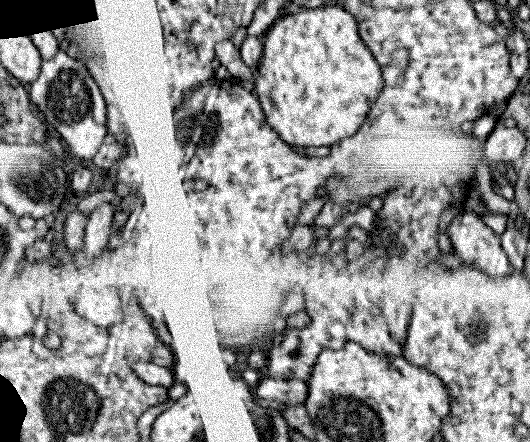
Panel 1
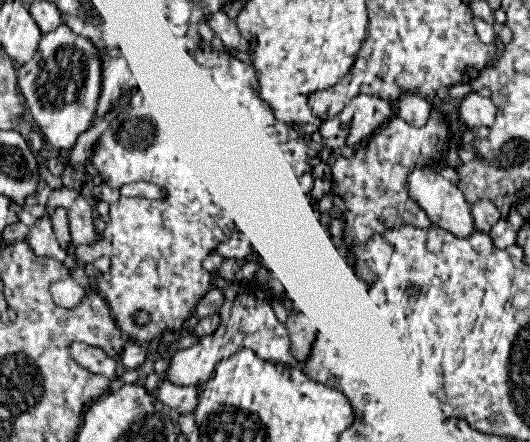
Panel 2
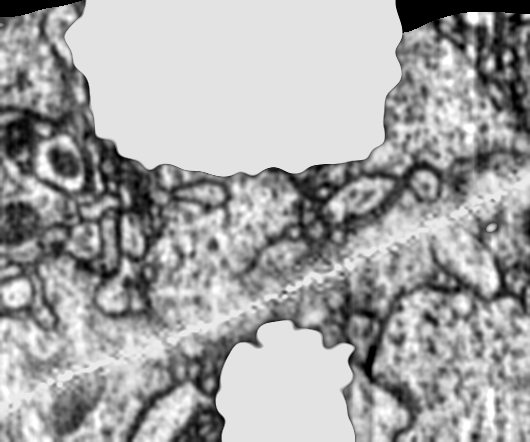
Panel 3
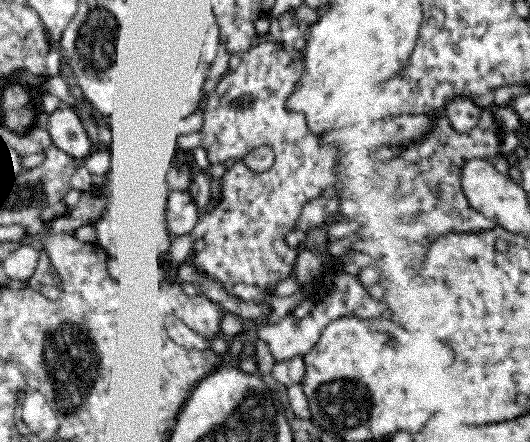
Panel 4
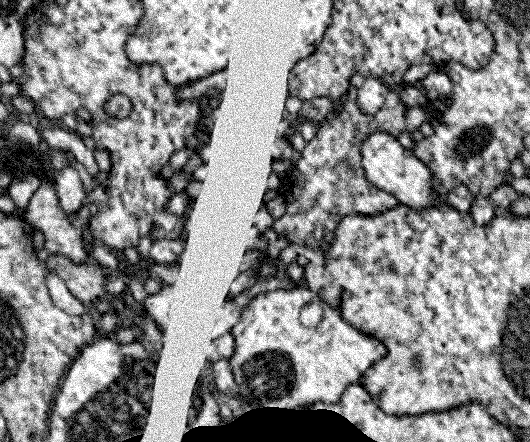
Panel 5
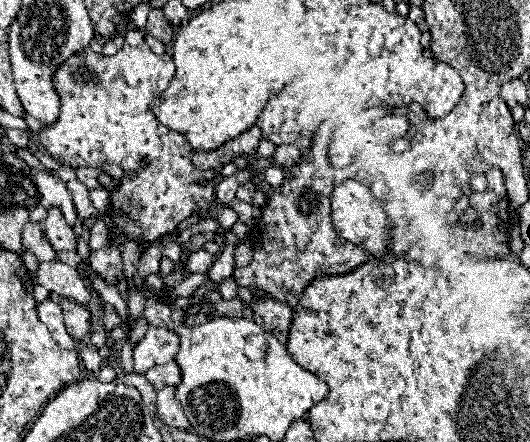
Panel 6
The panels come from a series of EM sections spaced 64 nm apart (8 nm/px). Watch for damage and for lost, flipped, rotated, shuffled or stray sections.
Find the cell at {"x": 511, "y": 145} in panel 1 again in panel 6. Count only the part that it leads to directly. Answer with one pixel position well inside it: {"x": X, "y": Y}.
{"x": 392, "y": 128}

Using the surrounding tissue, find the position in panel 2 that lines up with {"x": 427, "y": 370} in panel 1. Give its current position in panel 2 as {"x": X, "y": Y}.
{"x": 326, "y": 384}

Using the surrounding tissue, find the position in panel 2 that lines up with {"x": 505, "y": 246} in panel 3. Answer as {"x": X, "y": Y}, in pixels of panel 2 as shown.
{"x": 471, "y": 186}

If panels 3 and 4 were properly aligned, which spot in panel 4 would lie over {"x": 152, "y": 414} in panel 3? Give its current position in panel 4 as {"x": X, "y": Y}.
{"x": 199, "y": 394}

